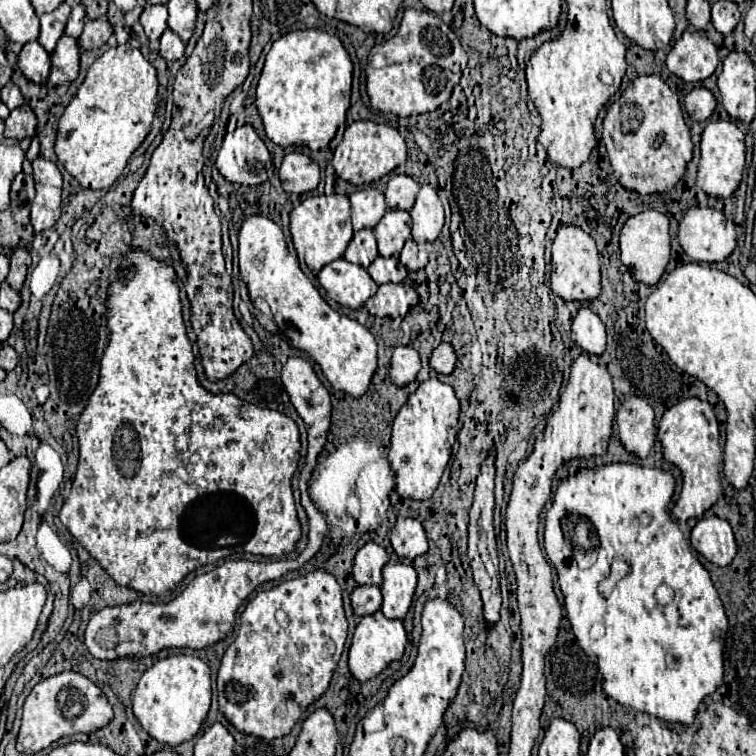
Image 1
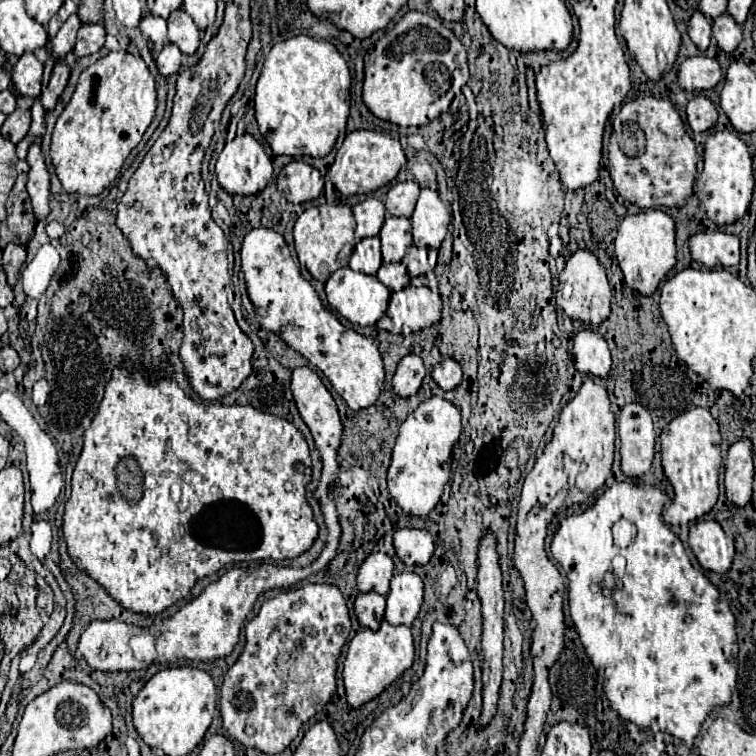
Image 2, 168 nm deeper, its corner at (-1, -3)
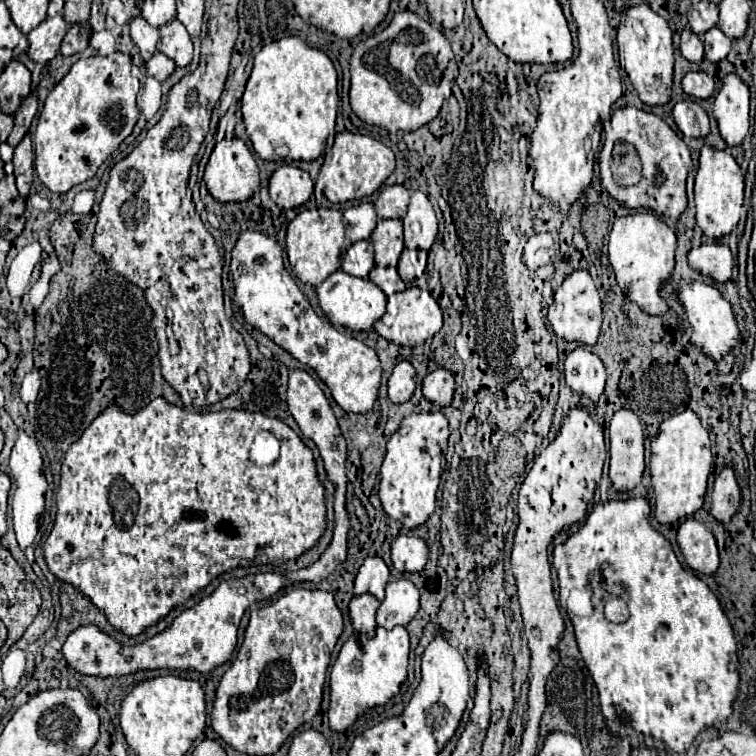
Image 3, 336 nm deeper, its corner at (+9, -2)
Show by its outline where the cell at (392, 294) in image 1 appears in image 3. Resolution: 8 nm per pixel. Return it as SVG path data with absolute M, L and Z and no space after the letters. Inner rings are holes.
M408 288L400 294L392 294L388 298L386 314L374 324L374 330L382 338L386 338L388 342L394 342L396 346L410 346L410 348L424 344L440 328L442 328L442 310L430 292L420 288Z

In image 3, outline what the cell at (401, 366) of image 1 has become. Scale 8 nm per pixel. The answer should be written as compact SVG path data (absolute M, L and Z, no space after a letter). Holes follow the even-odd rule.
M400 360L388 380L388 396L392 402L396 404L402 404L406 402L408 398L412 398L414 390L416 390L416 380L414 380L416 372L412 368L410 362L406 360Z

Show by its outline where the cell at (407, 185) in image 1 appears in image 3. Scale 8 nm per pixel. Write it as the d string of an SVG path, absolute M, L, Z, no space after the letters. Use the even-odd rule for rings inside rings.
M394 184L380 192L374 206L378 218L402 218L406 214L408 202L410 202L410 190L406 190L400 184Z

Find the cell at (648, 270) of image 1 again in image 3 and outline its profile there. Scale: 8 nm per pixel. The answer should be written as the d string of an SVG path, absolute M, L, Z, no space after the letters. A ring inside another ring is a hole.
M636 212L622 216L614 222L610 230L608 258L616 274L618 286L646 314L666 314L670 310L668 302L660 296L660 290L672 276L676 264L674 252L676 252L674 230L660 218L656 218L652 212Z

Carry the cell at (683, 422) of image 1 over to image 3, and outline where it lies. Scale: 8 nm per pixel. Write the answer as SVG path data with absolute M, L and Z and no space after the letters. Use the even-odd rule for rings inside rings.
M684 410L660 424L658 436L650 446L650 474L656 498L656 520L660 524L674 524L692 516L704 504L706 480L712 470L710 438L692 410Z

